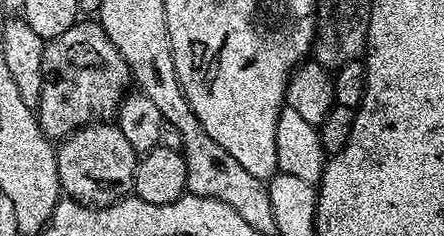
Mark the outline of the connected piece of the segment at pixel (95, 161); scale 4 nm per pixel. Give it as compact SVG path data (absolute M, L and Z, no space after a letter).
M113 122L90 123L79 131L71 131L57 144L56 150L62 191L78 203L85 203L88 207L107 207L133 192L140 155L128 145L124 133Z

